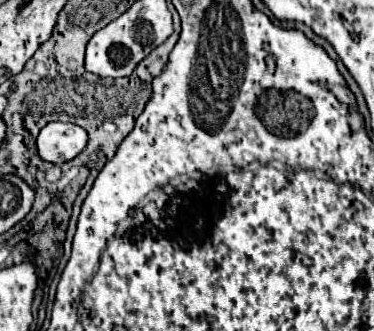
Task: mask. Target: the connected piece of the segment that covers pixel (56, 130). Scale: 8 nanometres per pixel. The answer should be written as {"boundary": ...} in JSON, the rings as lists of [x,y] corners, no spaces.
{"boundary":[[[49,122],[37,138],[37,152],[41,160],[51,164],[65,164],[73,160],[87,146],[87,132],[69,122]]]}

